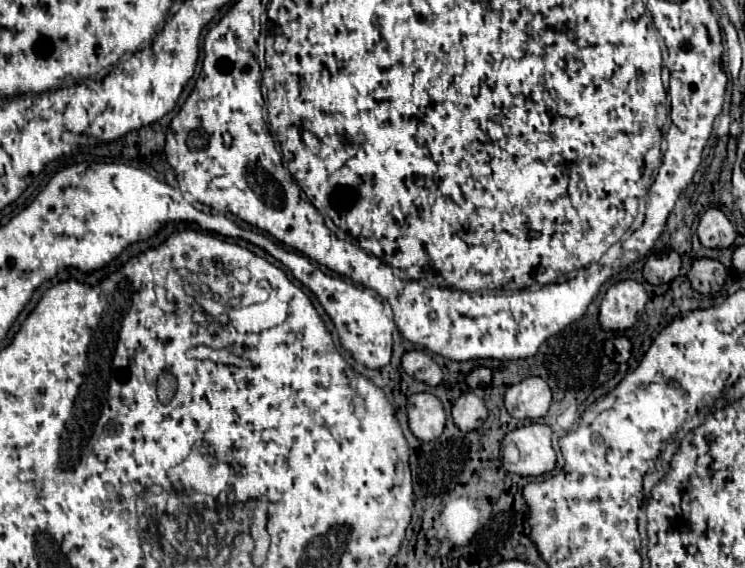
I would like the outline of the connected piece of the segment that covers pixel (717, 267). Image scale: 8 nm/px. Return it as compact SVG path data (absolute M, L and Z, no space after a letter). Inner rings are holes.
M699 258L693 262L689 272L689 282L693 290L701 294L719 292L725 284L725 266L713 258Z

